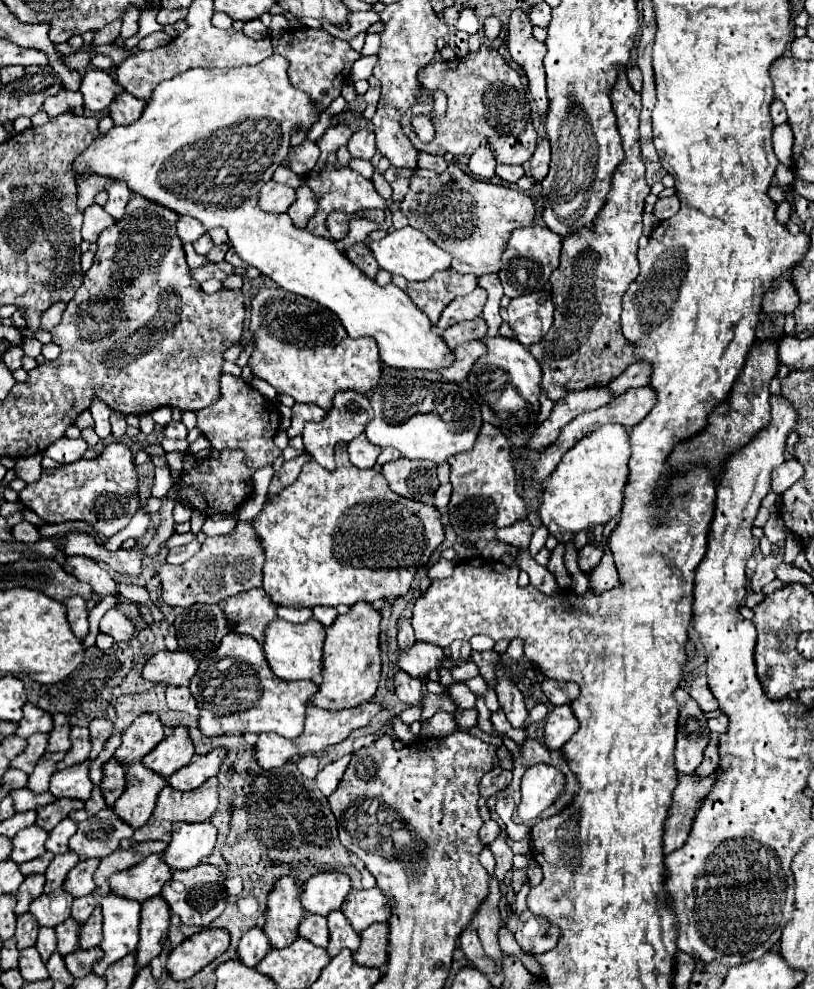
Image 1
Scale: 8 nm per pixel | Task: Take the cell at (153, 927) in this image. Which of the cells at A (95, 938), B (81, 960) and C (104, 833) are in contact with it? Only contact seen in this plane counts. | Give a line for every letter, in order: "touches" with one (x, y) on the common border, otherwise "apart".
A: apart
B: apart
C: apart

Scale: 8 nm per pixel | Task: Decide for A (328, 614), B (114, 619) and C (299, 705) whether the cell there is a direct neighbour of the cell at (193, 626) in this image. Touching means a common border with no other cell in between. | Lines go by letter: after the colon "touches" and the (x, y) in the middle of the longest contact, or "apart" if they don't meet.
A: apart
B: apart
C: touches (215, 650)

